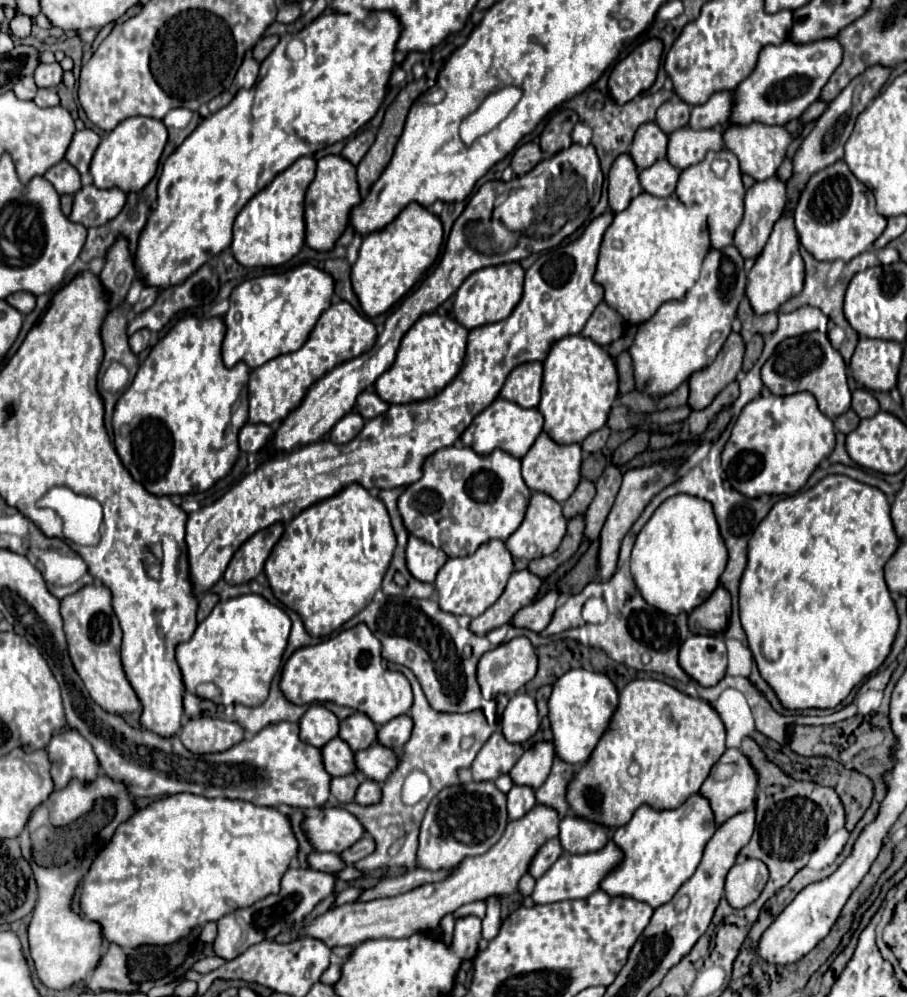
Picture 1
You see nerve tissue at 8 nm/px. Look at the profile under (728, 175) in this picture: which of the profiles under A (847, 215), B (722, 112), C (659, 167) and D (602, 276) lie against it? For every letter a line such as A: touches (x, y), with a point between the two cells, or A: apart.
A: apart
B: apart
C: touches (676, 183)
D: touches (694, 207)

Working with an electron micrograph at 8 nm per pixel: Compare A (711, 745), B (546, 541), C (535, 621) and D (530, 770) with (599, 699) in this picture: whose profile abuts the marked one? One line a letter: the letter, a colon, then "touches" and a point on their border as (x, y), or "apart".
A: touches (602, 732)
B: apart
C: apart
D: touches (553, 747)

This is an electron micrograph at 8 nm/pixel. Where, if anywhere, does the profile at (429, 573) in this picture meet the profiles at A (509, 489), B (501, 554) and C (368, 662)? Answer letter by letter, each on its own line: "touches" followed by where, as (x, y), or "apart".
A: touches (430, 543)
B: touches (439, 569)
C: apart

